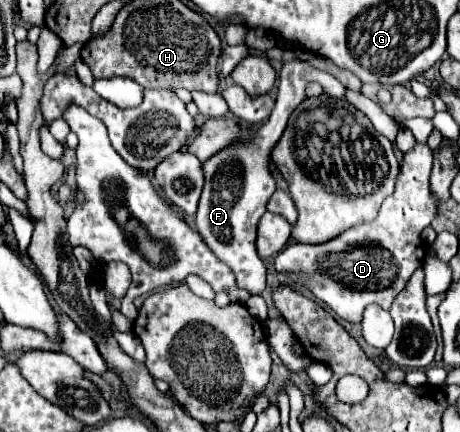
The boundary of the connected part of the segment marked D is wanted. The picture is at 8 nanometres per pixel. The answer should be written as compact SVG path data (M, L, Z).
M416 142L414 148L404 154L396 190L382 202L376 220L354 224L350 230L322 244L286 246L276 256L276 270L288 274L294 282L304 284L346 322L360 324L362 314L370 304L390 310L392 300L402 292L412 272L426 260L426 246L420 242L420 232L430 226L438 208L428 188L430 168L430 146Z

